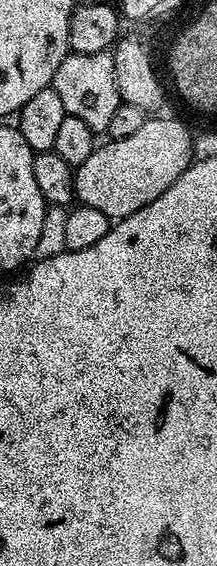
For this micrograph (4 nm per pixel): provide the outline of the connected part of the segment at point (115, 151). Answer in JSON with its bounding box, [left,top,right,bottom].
[73,118,195,222]

